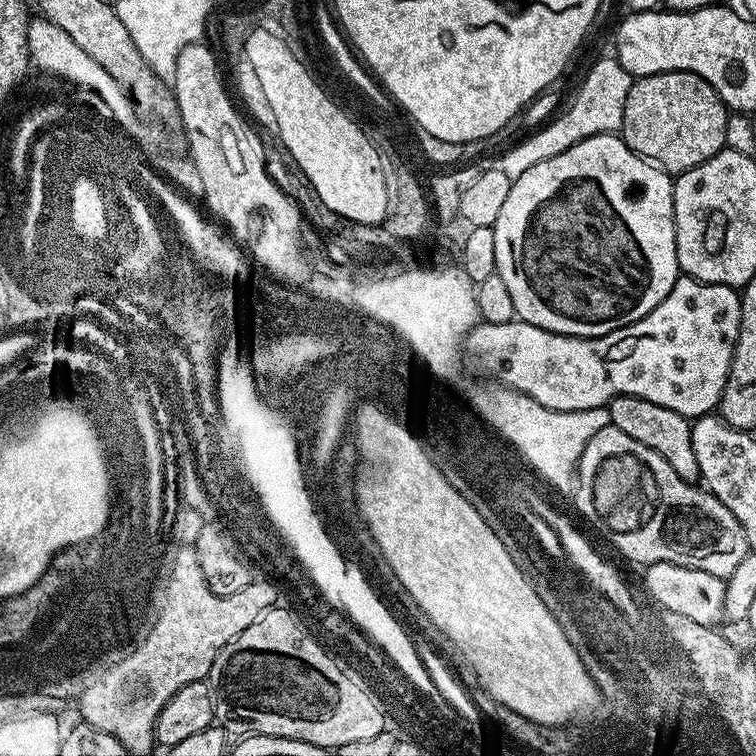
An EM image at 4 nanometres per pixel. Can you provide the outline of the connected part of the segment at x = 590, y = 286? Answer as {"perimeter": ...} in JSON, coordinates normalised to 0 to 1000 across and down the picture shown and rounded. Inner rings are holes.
{"perimeter":[[[800,177],[778,181],[762,192],[745,198],[735,208],[725,208],[696,225],[689,234],[677,239],[669,267],[651,296],[653,304],[653,347],[656,362],[669,373],[675,388],[681,417],[694,423],[701,431],[712,431],[717,437],[737,439],[745,444],[800,444],[829,429],[849,422],[892,378],[899,360],[899,349],[894,345],[894,295],[889,276],[890,234],[876,222],[869,222],[861,212],[852,210],[843,201],[835,201],[824,183],[815,177]]]}

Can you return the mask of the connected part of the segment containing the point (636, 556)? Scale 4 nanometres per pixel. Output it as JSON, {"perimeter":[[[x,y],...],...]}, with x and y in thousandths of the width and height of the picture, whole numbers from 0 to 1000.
{"perimeter":[[[808,563],[791,569],[791,574],[775,585],[767,610],[762,612],[761,656],[763,675],[791,702],[800,704],[806,717],[828,739],[845,749],[892,743],[897,749],[934,754],[934,759],[962,765],[976,754],[976,746],[992,729],[976,685],[971,685],[971,680],[966,680],[966,675],[960,675],[942,651],[905,636],[874,601]]]}

